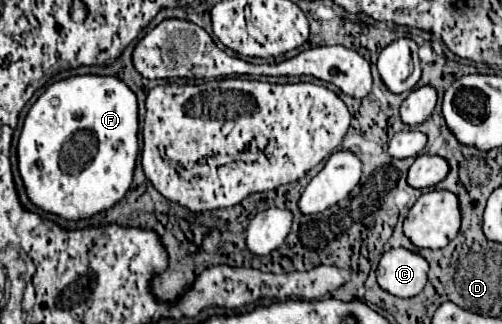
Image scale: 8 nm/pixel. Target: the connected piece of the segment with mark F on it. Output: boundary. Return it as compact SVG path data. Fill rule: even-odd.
M79 75L49 85L29 109L17 145L17 167L29 201L45 213L55 213L67 221L91 219L93 215L105 213L131 187L133 169L139 153L137 131L137 97L117 77Z

